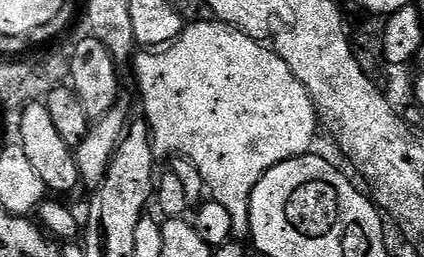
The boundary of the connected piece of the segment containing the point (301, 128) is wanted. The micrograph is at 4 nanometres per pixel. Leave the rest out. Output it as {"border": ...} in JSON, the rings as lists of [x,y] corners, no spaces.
{"border":[[[217,19],[209,20],[198,21],[195,25],[187,24],[180,36],[161,51],[142,51],[142,54],[139,52],[132,61],[134,81],[138,84],[139,95],[142,96],[142,109],[146,112],[144,120],[150,127],[155,154],[175,153],[173,155],[175,158],[196,163],[196,171],[200,171],[209,196],[213,200],[224,203],[224,207],[228,207],[234,224],[234,237],[242,239],[250,232],[250,196],[256,187],[256,183],[260,183],[262,176],[272,167],[276,167],[293,157],[300,157],[311,152],[310,144],[314,141],[314,132],[320,129],[320,118],[317,109],[314,107],[314,100],[310,98],[310,92],[304,87],[304,83],[300,83],[300,79],[296,79],[296,75],[292,75],[292,71],[288,67],[288,63],[284,63],[284,59],[277,57],[261,41],[253,41],[242,30]]]}

